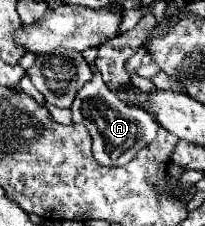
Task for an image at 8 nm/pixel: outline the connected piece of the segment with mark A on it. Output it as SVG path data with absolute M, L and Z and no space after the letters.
M93 65L93 79L75 95L75 101L71 105L73 111L73 123L83 123L87 131L93 137L93 155L101 165L125 165L129 163L139 149L149 145L159 125L153 121L153 117L137 107L125 105L117 95L113 95L107 85L101 79L101 73Z

